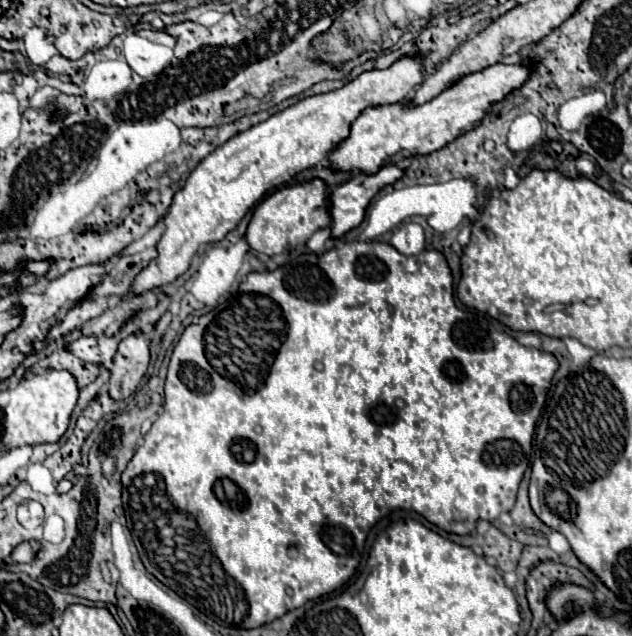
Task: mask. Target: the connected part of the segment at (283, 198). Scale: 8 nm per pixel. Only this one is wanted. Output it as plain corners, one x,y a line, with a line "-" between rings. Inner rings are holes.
320,179
302,183
302,185
294,185
294,187
286,187
280,189
272,195
268,195
252,213
252,219
246,227
246,243
250,247
250,251
254,253
262,253
262,255
278,255
284,251
290,251
298,245
304,245
312,233
316,233
318,229
326,229
330,227
330,213
328,213
328,195
326,195
326,185

